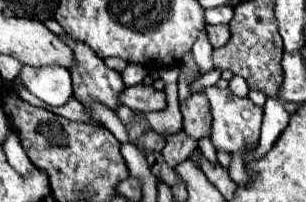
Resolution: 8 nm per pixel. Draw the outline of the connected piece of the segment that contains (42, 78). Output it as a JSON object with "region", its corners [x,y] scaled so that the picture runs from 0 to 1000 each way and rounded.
{"region":[[[75,327],[82,436],[160,525],[212,525],[239,485],[232,366],[206,327]]]}

